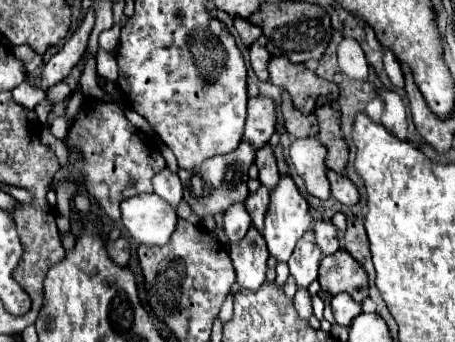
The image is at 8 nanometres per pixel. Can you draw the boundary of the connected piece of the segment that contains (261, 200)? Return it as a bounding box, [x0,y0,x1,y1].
[244,186,270,230]

